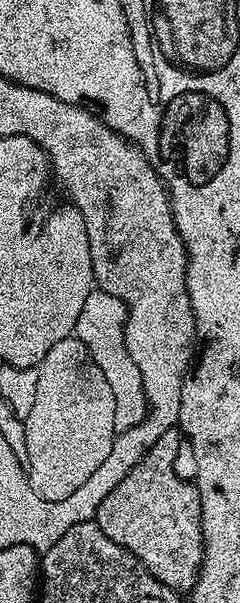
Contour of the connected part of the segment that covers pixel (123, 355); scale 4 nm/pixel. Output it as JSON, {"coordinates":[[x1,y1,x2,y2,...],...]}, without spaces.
{"coordinates":[[93,287,79,312,74,332,74,337,85,345,86,351,102,371,103,378,110,383,111,394,114,395,116,425,121,428,127,428,127,425,139,420,140,413,145,415,148,411,146,391,142,387,142,371,138,371,138,363,130,359,130,351,126,347,124,324,127,321,128,308,124,302,105,289]]}

